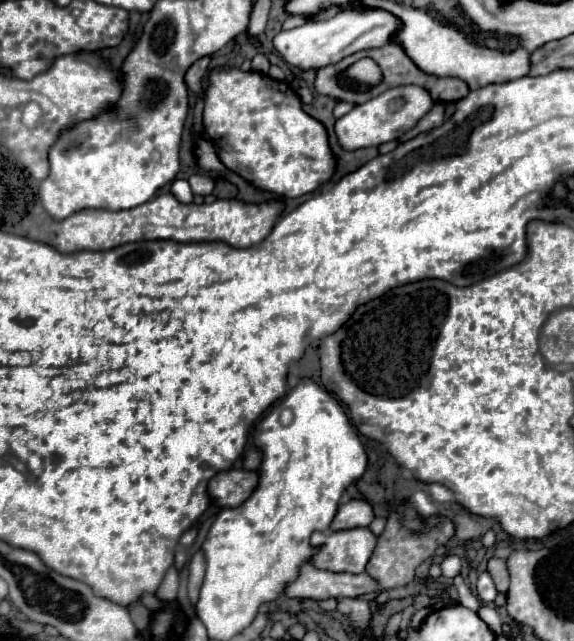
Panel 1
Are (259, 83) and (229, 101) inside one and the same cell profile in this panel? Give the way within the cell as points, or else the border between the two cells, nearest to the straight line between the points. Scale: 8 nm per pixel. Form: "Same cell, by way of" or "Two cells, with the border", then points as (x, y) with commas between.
Same cell, by way of (254, 83), (234, 94)

